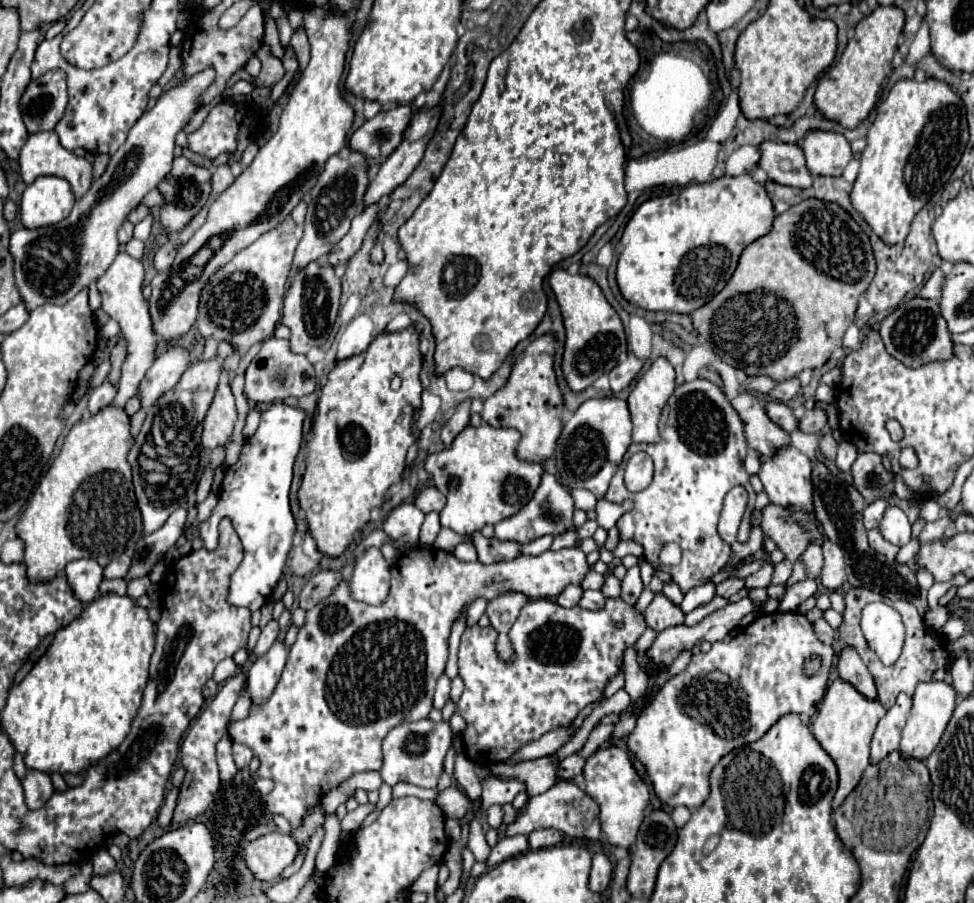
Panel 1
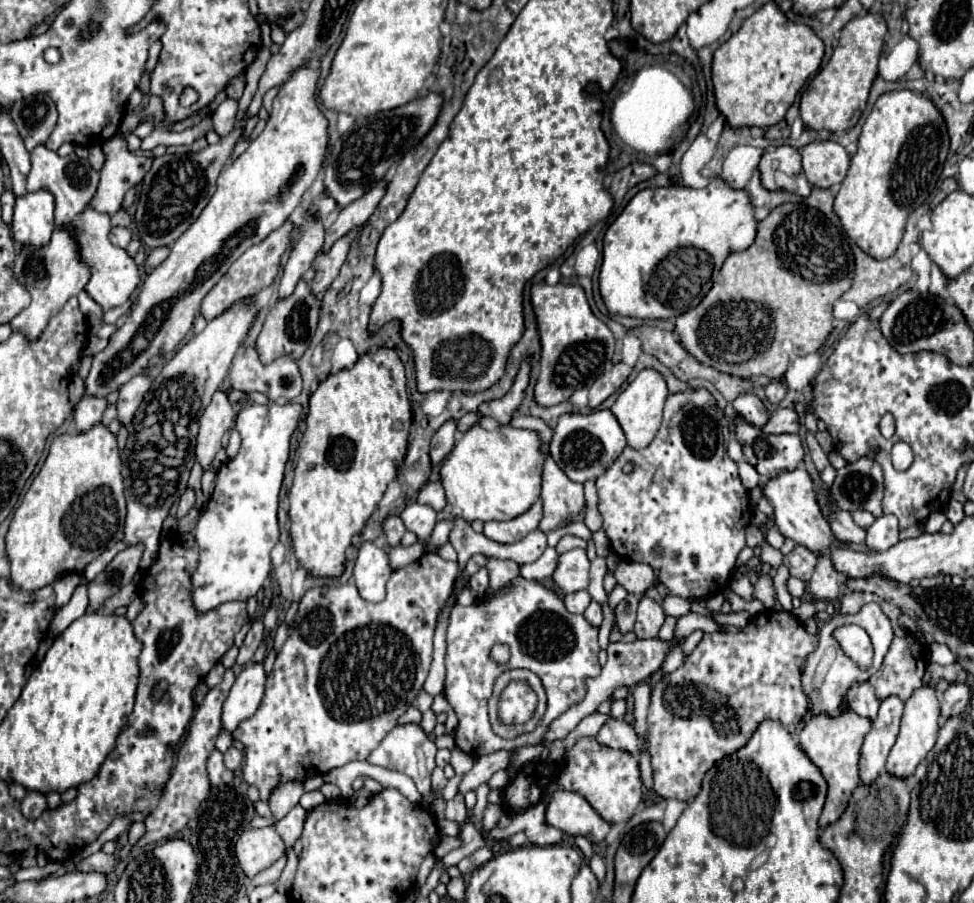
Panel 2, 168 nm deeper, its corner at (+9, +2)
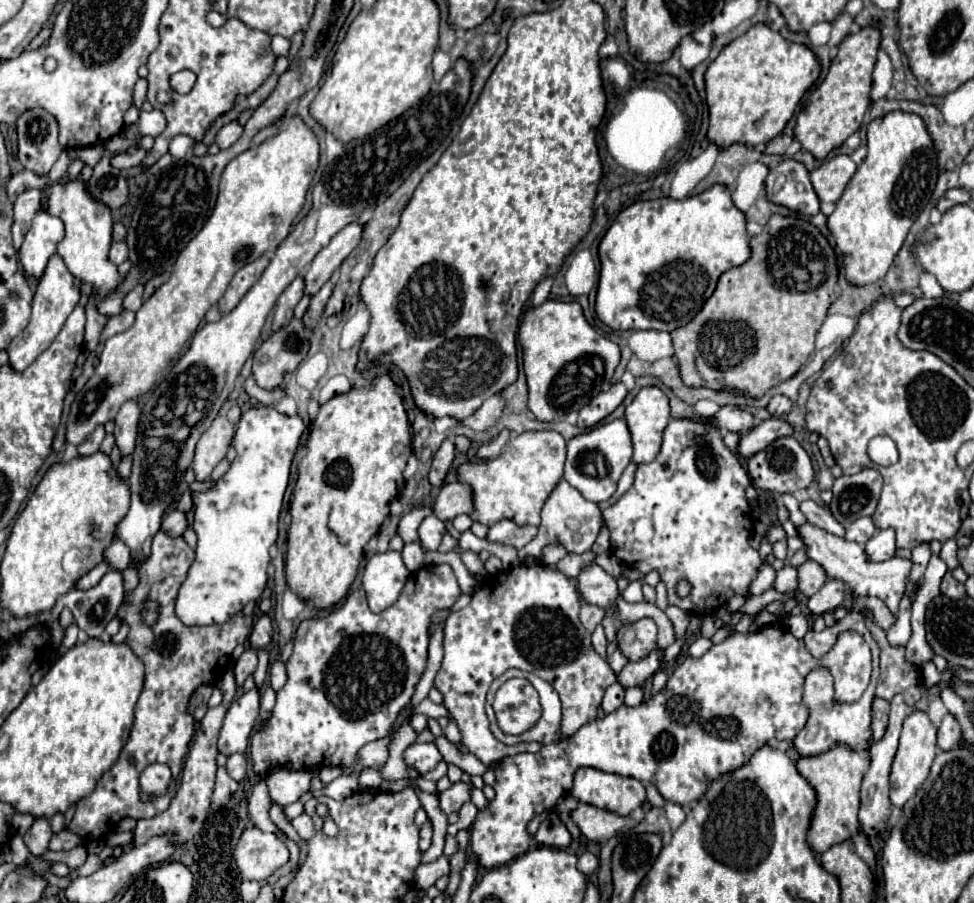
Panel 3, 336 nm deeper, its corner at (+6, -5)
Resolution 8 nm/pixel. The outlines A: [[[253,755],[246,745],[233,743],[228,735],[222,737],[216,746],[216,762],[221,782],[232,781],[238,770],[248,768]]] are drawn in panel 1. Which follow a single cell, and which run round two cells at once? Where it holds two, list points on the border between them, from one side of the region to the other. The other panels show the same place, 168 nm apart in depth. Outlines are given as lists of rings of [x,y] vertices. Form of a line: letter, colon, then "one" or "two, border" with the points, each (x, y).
A: two, border (233, 743), (231, 746), (232, 757), (239, 769)

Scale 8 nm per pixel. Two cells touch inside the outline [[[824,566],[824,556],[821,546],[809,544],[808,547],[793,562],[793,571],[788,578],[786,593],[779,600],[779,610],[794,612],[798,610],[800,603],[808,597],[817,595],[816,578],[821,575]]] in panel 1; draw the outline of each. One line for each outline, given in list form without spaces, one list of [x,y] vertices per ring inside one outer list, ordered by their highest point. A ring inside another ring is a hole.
[[[809,544],[808,547],[793,562],[793,571],[788,578],[787,586],[792,586],[803,579],[816,579],[821,575],[824,566],[824,556],[821,546]]]
[[[803,579],[792,586],[787,586],[782,600],[779,600],[779,610],[794,612],[798,610],[800,603],[808,597],[817,595],[817,582],[815,579]]]

